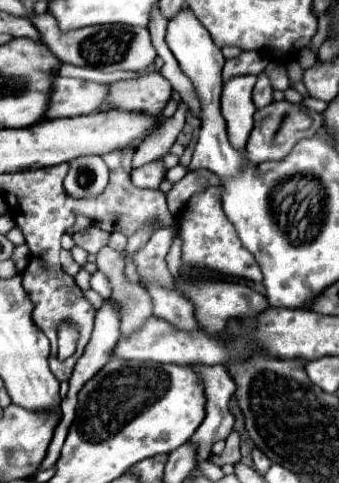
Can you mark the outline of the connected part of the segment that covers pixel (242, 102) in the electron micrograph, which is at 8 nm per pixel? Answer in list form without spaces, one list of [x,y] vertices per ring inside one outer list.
[[[237,76],[223,84],[221,94],[221,114],[227,124],[229,142],[235,150],[245,154],[247,138],[253,130],[255,106],[251,100],[251,90],[257,82],[257,76]]]

